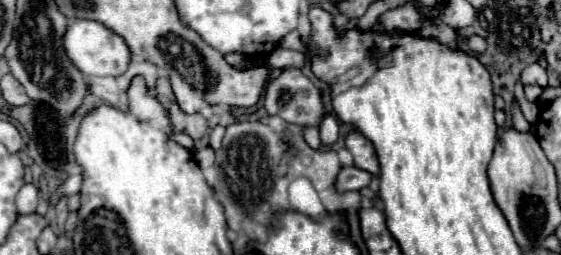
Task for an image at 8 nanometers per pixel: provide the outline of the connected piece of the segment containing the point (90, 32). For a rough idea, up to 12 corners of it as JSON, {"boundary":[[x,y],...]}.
{"boundary":[[72,20],[64,48],[86,76],[120,76],[124,38],[92,20]]}

